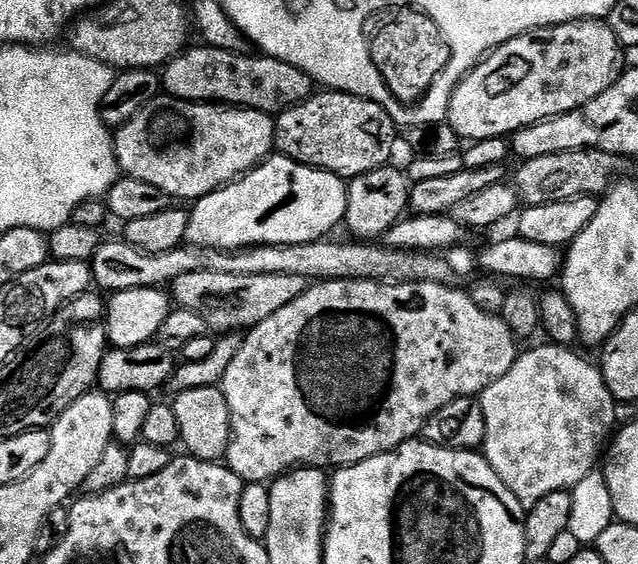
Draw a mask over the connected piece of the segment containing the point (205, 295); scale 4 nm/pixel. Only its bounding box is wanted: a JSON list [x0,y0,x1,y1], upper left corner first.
[171,270,310,335]

